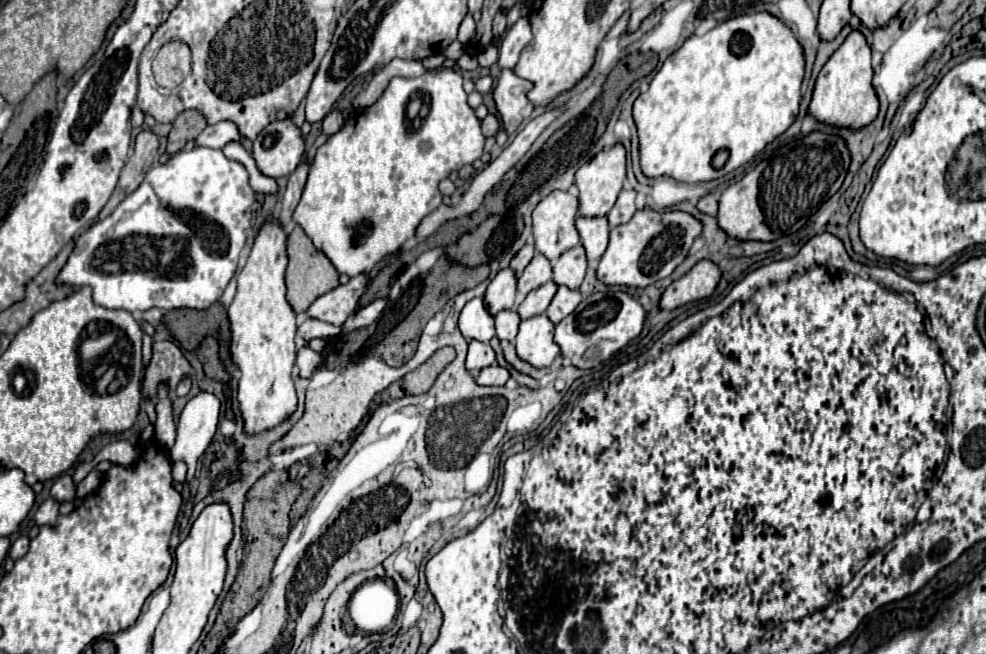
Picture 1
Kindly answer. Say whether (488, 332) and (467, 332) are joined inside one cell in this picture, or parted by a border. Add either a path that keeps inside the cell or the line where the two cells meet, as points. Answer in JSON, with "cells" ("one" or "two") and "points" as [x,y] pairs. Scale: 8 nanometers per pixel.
{"cells":"one","points":[[475,325]]}

